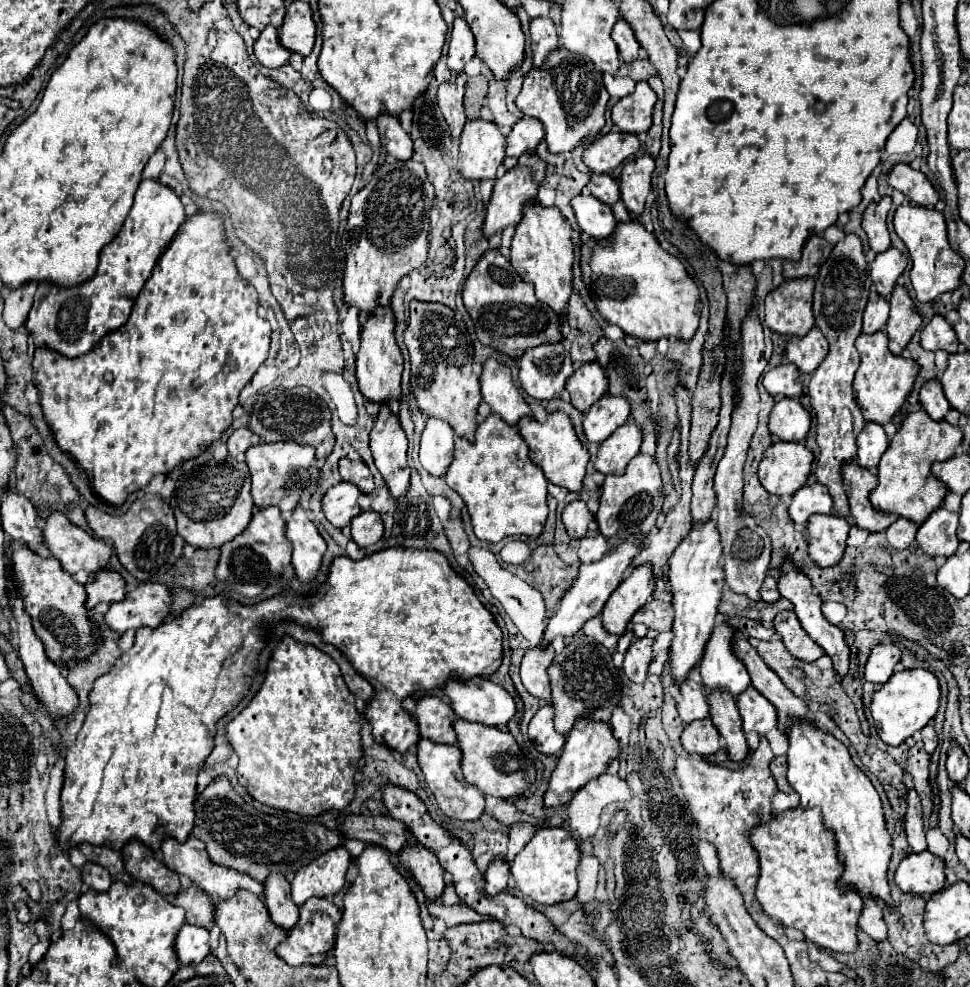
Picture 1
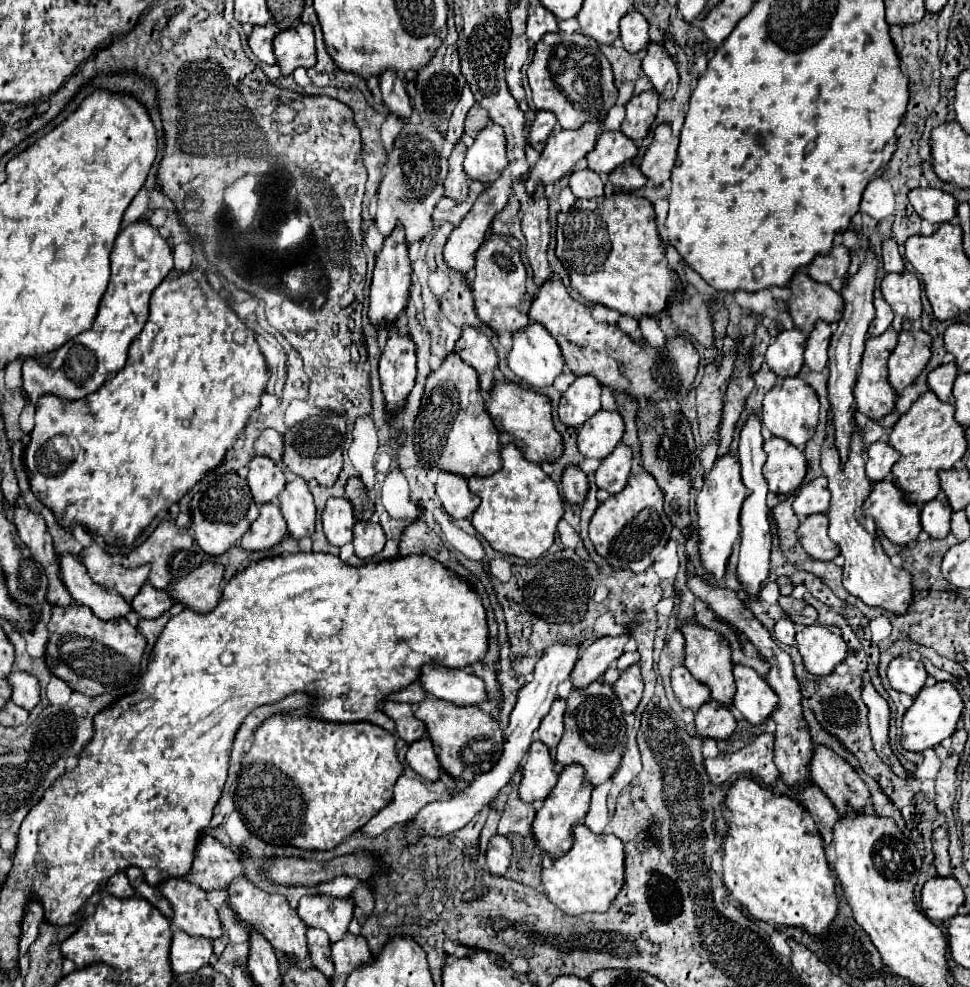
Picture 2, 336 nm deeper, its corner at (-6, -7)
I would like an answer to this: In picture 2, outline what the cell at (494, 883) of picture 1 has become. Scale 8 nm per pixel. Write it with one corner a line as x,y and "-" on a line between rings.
495,835
489,839
487,845
487,867
493,875
503,875
511,863
511,855
513,855
513,847
509,843
507,837

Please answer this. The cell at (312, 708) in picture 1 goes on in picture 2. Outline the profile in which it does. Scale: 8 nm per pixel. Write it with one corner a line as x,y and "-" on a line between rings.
273,715
267,721
263,721
257,731
255,731
255,739
253,739
253,747
249,749
249,753
243,757
243,767
239,771
237,777
237,789
235,789
235,809
239,811
239,815
243,817
245,827
251,831
251,835
255,835
257,839
269,843
269,845
293,845
297,849
317,849
317,851
329,851
333,847
337,847
345,837
349,837
351,833
359,831
373,815
377,815
385,805
391,803
393,799
393,787
395,781
399,779
399,775
403,773
403,765
399,763
397,749
395,749
395,735
383,731
381,727
373,725
373,723
329,723
329,721
319,721
319,719
311,719
307,715

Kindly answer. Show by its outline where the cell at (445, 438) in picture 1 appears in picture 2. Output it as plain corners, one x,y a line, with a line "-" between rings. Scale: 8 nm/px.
439,471
437,495
441,499
443,509
453,519
469,519
479,507
479,497
469,491
467,479
461,479
459,475
453,473

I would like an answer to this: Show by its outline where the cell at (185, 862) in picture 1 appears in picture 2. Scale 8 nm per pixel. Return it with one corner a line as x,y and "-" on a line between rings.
237,877
231,881
229,885
229,901
231,901
231,909
235,911
235,915
239,917
239,921
247,923
247,927
257,929
259,933
263,933
263,937
285,957
289,957
293,963
299,963
303,959
309,957
309,949
307,949
307,937
305,937
305,923
299,919
299,915
289,907
287,899
283,895
271,895
261,891
257,885
253,885
251,881
247,881
245,877

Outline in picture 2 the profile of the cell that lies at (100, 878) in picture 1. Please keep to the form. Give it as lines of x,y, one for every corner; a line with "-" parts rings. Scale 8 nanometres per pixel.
123,871
115,873
109,879
105,889
107,889
107,893
111,893
115,897
133,897
135,895
135,891
133,891
133,887
131,887
131,883
129,883
129,879
127,879
127,875

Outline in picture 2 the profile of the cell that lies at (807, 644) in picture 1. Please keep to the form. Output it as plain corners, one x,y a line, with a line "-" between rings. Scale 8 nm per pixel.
809,625
797,633
803,665
813,675
829,675
847,657
847,643
835,625

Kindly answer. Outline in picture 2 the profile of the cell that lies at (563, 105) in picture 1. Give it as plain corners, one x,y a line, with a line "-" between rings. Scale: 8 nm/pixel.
531,3
527,9
527,37
537,43
533,61
527,69
533,91
535,109
551,111
563,129
579,129
585,121
601,121
617,101
617,87
613,85
613,71
599,45
583,33
561,33
557,19
541,3

